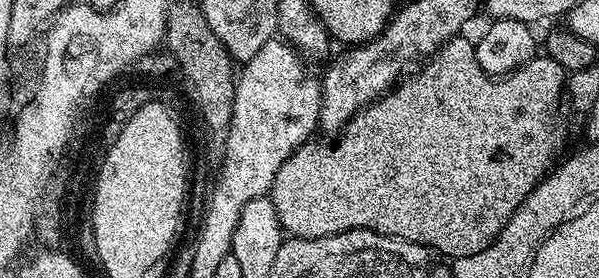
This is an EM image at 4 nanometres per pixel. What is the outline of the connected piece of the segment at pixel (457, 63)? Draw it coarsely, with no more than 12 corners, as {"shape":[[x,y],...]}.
{"shape":[[450,38],[269,191],[293,238],[473,256],[560,157],[565,71]]}

